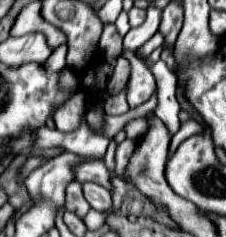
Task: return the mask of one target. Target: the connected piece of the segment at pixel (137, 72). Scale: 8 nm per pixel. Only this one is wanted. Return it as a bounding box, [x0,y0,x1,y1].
[120,49,156,107]

